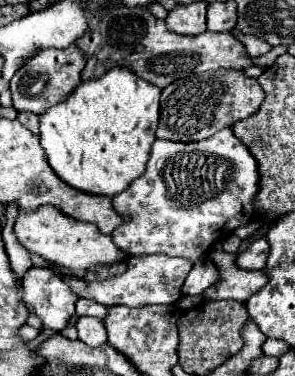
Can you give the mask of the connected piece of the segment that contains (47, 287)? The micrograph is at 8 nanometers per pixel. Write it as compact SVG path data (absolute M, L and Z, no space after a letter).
M31 267L23 281L23 301L43 321L43 327L61 331L75 315L77 295L65 285L65 281L45 267Z

